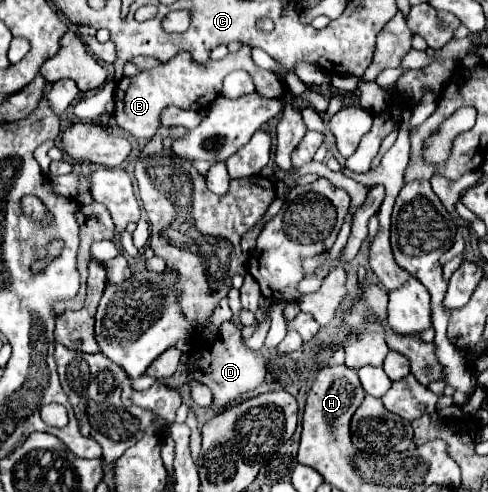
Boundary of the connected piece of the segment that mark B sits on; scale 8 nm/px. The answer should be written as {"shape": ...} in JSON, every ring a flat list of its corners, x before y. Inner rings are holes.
{"shape":[[242,46,236,54,228,54,226,58,218,60,218,62,206,62,206,64,198,64,190,58,190,54,186,52,178,52,170,62,144,70,138,76,132,78,122,78,116,86,116,120,122,120,122,128,126,132,130,132,136,138,152,138,156,134,158,128,158,118,162,114,164,108,168,106,176,106,182,110,202,110,208,108,220,94,222,94,222,80,226,74,234,72,234,70,246,70,256,86,256,92,264,98,282,98,286,92,286,86,282,82,282,78,274,72,262,70,254,64,252,56,250,56,250,46]]}

